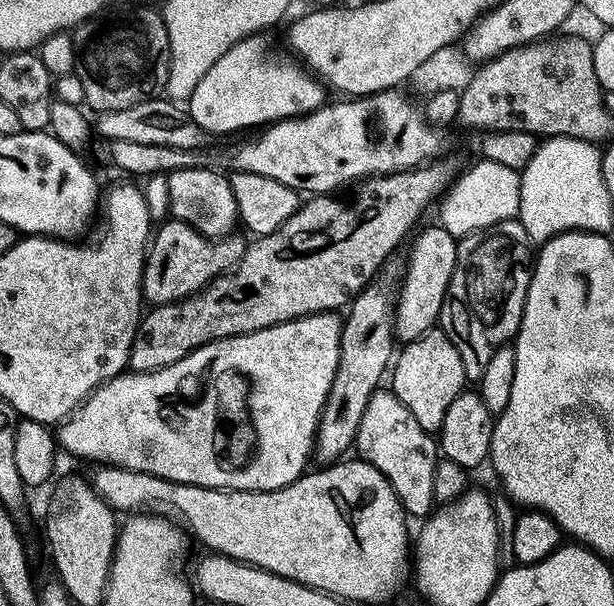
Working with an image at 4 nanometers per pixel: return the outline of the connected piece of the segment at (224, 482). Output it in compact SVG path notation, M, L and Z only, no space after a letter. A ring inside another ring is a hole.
M334 312L299 316L296 320L271 328L256 330L243 336L229 336L206 344L206 354L218 354L212 364L212 376L220 382L218 388L242 388L240 392L222 392L222 396L240 394L238 398L230 396L230 400L222 400L222 414L234 416L232 412L224 410L224 402L238 402L240 414L240 406L244 406L246 414L252 408L252 424L258 424L258 448L264 450L258 454L264 456L250 456L250 450L246 452L250 444L248 440L226 444L224 438L222 442L220 438L216 438L214 444L214 432L220 420L212 418L214 412L218 412L212 404L210 410L208 402L204 404L204 418L200 418L196 412L192 420L194 404L200 398L200 376L194 392L178 402L180 406L186 406L186 410L172 408L160 414L160 404L154 404L156 376L151 376L158 374L158 368L151 372L127 370L105 380L72 415L57 425L57 447L61 451L63 448L64 451L79 456L82 460L95 460L93 463L98 466L127 468L158 479L171 480L173 483L224 488L236 492L271 492L282 488L303 475L308 468L306 463L312 460L318 420L328 398L333 376L337 372L338 356L341 354L343 321L336 317ZM280 440L282 452L278 452ZM218 446L224 446L224 452L228 452L224 454L224 460L220 460L220 450L216 450ZM244 454L248 454L246 460L228 460L228 456L238 458Z

